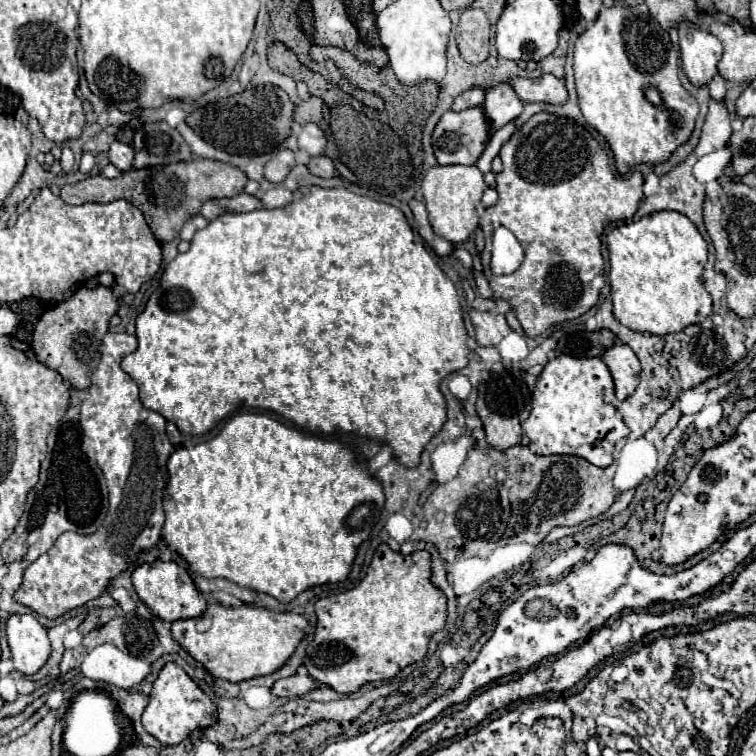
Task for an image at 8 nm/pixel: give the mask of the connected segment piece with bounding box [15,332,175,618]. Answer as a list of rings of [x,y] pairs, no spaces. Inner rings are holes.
[[[125,332],[103,338],[101,362],[93,372],[89,392],[81,404],[81,450],[99,464],[109,486],[109,512],[103,526],[93,536],[65,532],[39,556],[23,574],[23,584],[15,600],[47,618],[83,606],[101,596],[109,578],[135,562],[137,552],[153,548],[161,540],[165,524],[163,494],[169,482],[167,460],[175,450],[165,434],[165,418],[149,410],[139,400],[139,388],[127,372],[121,370],[123,356],[137,348],[137,338]]]

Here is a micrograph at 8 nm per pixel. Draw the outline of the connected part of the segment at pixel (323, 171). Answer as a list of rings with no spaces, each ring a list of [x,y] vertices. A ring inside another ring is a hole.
[[[315,156],[315,158],[311,158],[309,164],[307,164],[307,168],[309,168],[311,174],[321,176],[321,178],[331,178],[331,176],[337,174],[333,162],[327,156]]]

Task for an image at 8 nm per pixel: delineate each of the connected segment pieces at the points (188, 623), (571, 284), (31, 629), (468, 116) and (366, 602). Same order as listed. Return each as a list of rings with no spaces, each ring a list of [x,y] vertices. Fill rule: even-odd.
[[[209,604],[205,614],[189,620],[175,620],[171,632],[177,644],[181,644],[197,662],[201,662],[215,678],[241,682],[275,672],[305,636],[307,618],[293,612],[273,612],[263,606],[223,606]]]
[[[539,112],[531,116],[501,146],[499,158],[503,160],[503,170],[497,174],[499,202],[491,208],[485,208],[481,216],[481,228],[485,232],[485,250],[481,252],[483,272],[489,278],[493,296],[507,300],[525,334],[535,338],[559,322],[583,316],[597,304],[599,292],[605,284],[605,264],[601,256],[601,234],[605,222],[627,220],[635,216],[639,202],[643,200],[643,174],[639,170],[631,172],[629,176],[615,174],[609,166],[609,156],[583,126],[579,126],[573,118],[551,112]],[[499,226],[509,228],[525,250],[523,266],[509,276],[495,276],[489,268],[491,236]]]
[[[13,614],[7,620],[7,640],[11,660],[23,674],[35,674],[51,654],[47,630],[33,614]]]
[[[469,108],[463,112],[445,112],[441,116],[441,120],[435,126],[433,132],[433,152],[435,158],[441,166],[447,164],[475,164],[477,158],[481,156],[481,152],[485,150],[485,142],[487,142],[489,134],[487,134],[487,120],[483,118],[483,110],[479,108]]]
[[[381,544],[367,576],[355,588],[315,602],[317,628],[303,658],[309,676],[335,692],[351,694],[367,682],[393,678],[407,664],[419,662],[427,652],[429,636],[445,626],[447,616],[445,596],[429,578],[429,552],[401,556]]]

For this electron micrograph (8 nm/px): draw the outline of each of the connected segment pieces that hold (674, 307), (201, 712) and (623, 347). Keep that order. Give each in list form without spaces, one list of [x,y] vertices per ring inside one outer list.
[[[655,212],[639,222],[613,228],[605,240],[609,248],[613,314],[623,326],[665,336],[691,324],[701,324],[709,316],[711,296],[701,282],[707,242],[685,214]]]
[[[169,662],[161,668],[157,680],[153,682],[153,690],[149,696],[149,704],[143,712],[143,726],[149,734],[153,734],[161,744],[173,746],[179,744],[185,736],[189,736],[197,728],[207,728],[215,724],[217,708],[211,702],[211,698],[187,676],[187,672],[177,666],[175,662]]]
[[[615,342],[603,354],[603,362],[607,364],[615,380],[617,400],[625,400],[627,396],[631,396],[639,384],[639,374],[641,374],[641,364],[635,352],[627,344]]]

